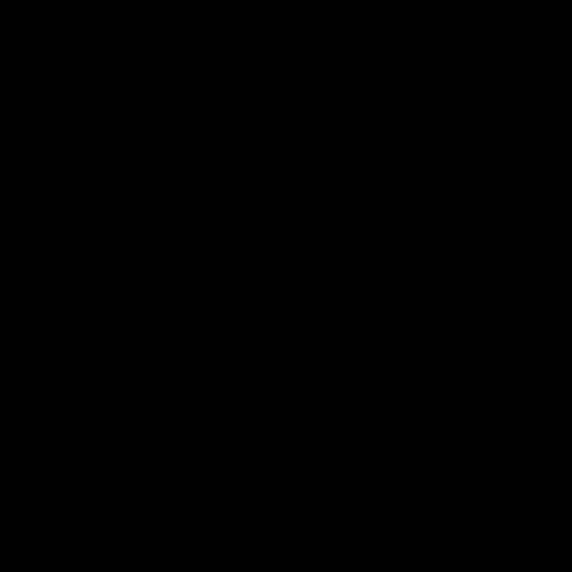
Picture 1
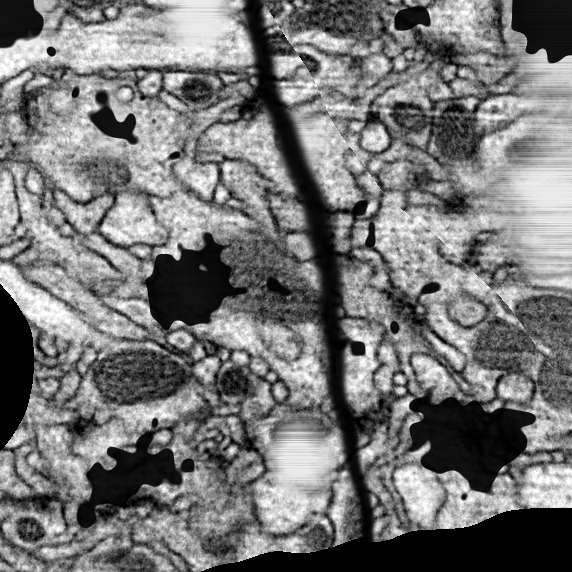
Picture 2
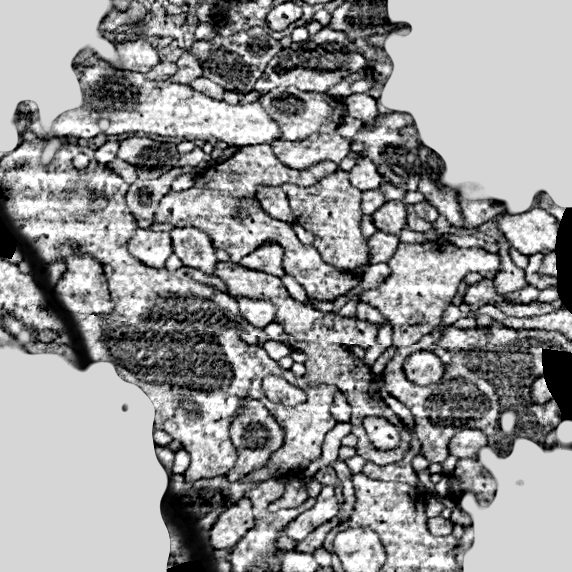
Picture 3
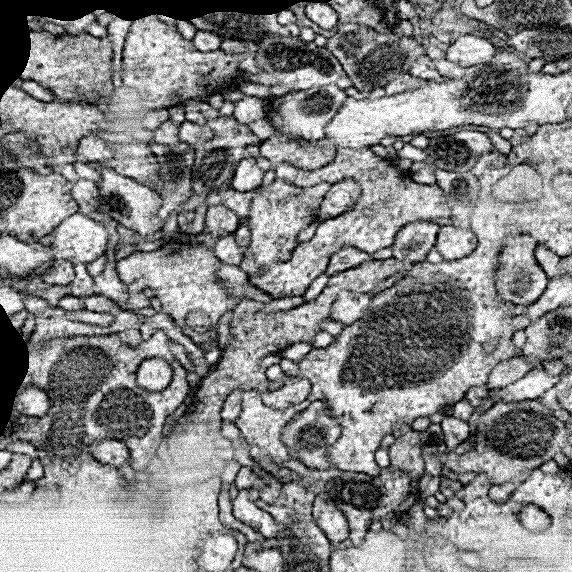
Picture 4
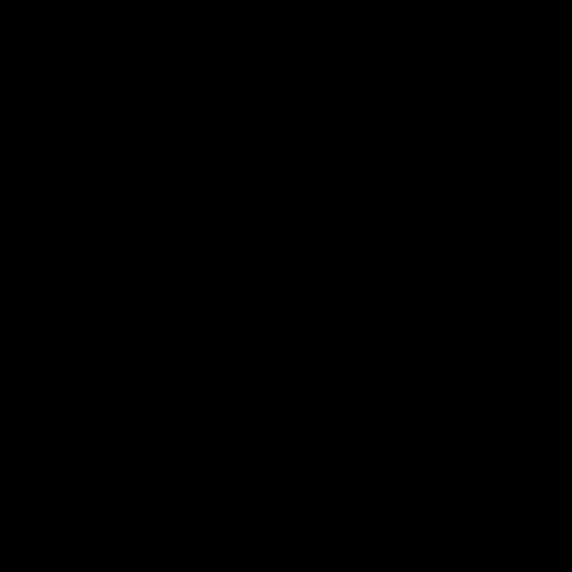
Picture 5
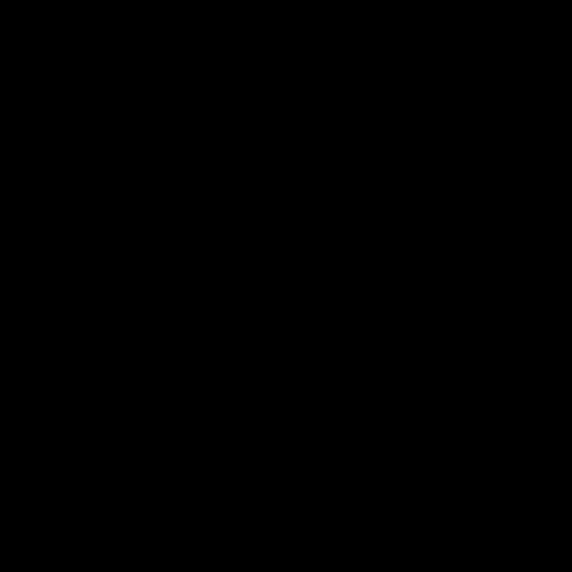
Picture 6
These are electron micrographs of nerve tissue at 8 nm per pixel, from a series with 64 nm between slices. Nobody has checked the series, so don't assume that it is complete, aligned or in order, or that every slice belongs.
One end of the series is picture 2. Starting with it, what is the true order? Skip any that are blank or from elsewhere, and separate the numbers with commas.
2, 3, 4

